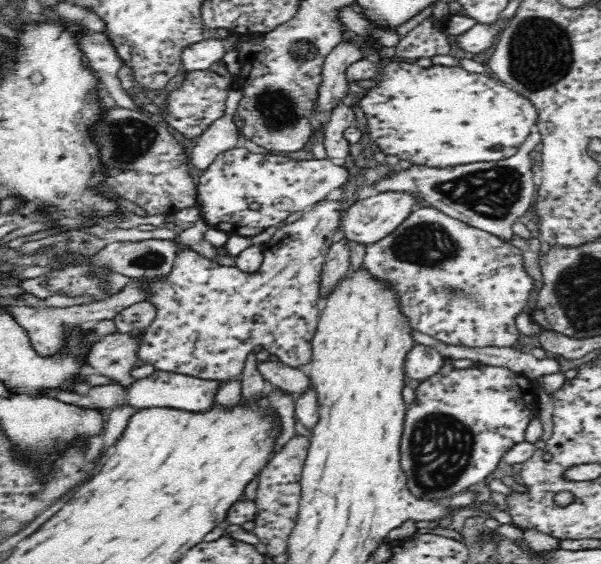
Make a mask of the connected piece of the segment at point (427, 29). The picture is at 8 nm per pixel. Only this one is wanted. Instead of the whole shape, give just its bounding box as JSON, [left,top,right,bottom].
[395,16,452,60]

